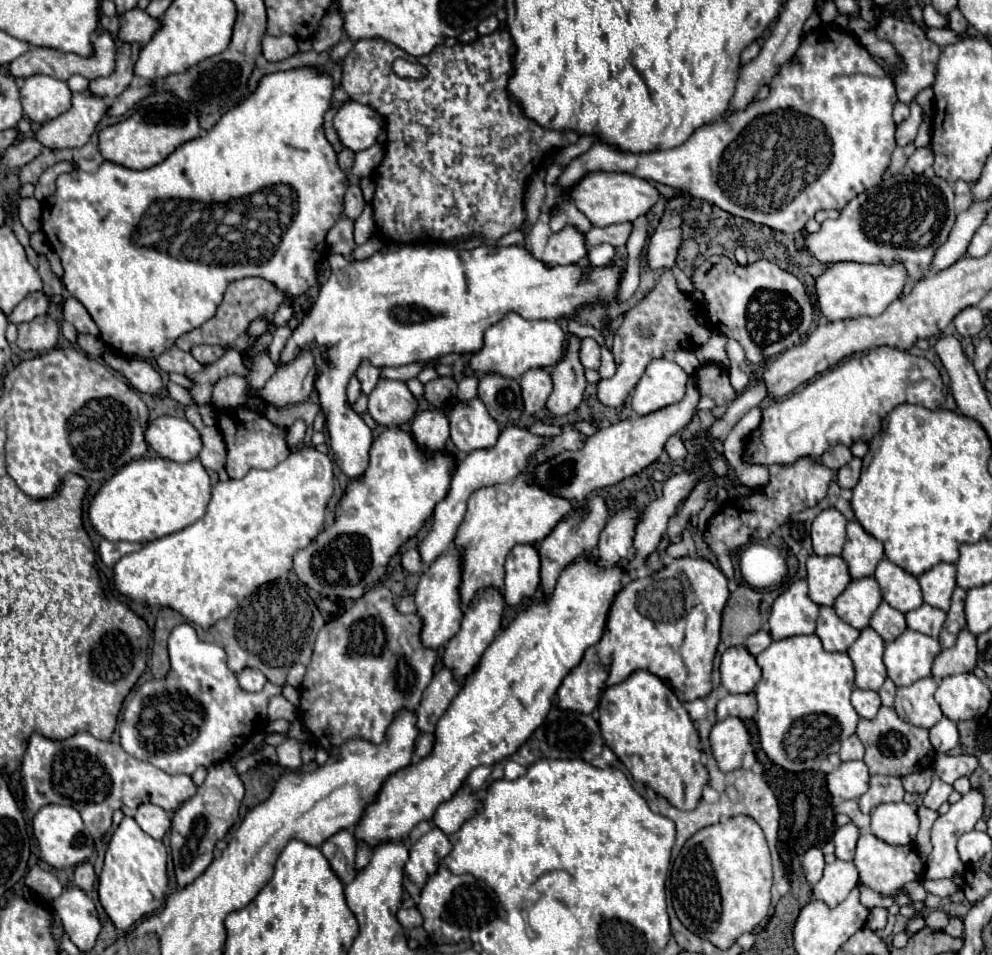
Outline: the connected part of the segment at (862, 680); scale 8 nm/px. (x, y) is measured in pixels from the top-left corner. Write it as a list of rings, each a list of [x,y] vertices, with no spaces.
[[[864,628],[858,640],[848,648],[848,656],[856,672],[856,688],[878,690],[886,680],[886,668],[882,662],[884,640],[872,630]]]

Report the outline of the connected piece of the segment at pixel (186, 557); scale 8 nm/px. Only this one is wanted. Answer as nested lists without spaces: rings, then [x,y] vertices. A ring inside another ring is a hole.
[[[306,448],[292,452],[284,462],[268,470],[252,470],[240,480],[218,482],[212,488],[208,512],[198,522],[164,538],[148,542],[142,550],[122,556],[114,566],[116,590],[134,602],[150,606],[170,606],[186,620],[210,628],[216,620],[226,618],[240,600],[252,594],[258,586],[286,576],[292,570],[292,556],[306,548],[322,530],[326,506],[334,492],[332,460]]]

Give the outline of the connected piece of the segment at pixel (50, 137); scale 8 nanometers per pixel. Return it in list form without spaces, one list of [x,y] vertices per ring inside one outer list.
[[[80,92],[72,96],[72,108],[58,118],[46,122],[36,132],[36,140],[40,140],[46,148],[78,148],[84,146],[92,132],[96,130],[102,116],[108,112],[108,104],[102,96]]]

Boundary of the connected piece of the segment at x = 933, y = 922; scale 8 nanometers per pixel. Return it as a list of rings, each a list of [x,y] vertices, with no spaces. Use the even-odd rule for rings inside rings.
[[[932,910],[926,918],[926,926],[930,926],[930,928],[942,930],[946,924],[948,924],[948,912],[944,912],[944,910]]]

